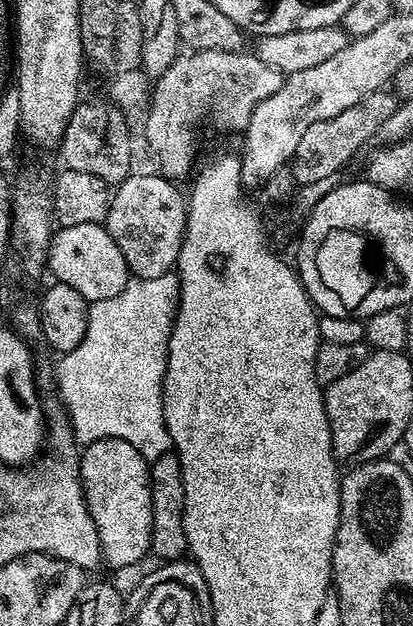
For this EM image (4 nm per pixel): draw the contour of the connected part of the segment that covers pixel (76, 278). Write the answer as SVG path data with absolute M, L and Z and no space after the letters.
M99 223L60 227L48 246L46 267L49 272L52 270L51 278L55 282L70 285L70 289L78 289L78 293L82 293L89 303L106 301L106 297L118 297L118 293L126 289L130 278L122 249L114 245L114 237L110 237L107 227Z

